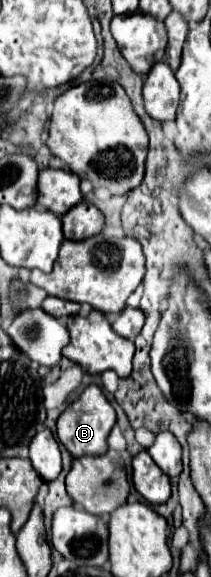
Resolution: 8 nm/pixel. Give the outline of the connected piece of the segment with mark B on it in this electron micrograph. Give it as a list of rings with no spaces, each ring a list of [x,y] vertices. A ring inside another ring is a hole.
[[[90,384],[84,388],[84,392],[60,414],[58,418],[58,440],[66,446],[66,450],[76,458],[82,454],[104,454],[108,450],[106,438],[116,424],[116,412],[106,400],[104,392],[96,386]]]

